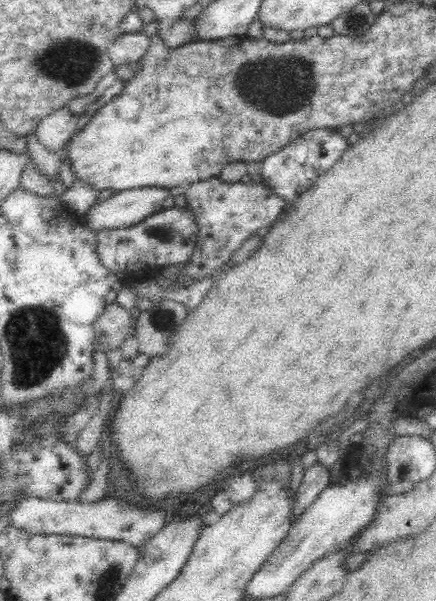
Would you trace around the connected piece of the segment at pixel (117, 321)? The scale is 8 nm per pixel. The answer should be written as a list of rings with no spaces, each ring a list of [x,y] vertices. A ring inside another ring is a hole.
[[[116,302],[108,304],[94,322],[94,345],[97,350],[108,353],[119,348],[133,329],[134,320],[130,311],[122,309]]]

